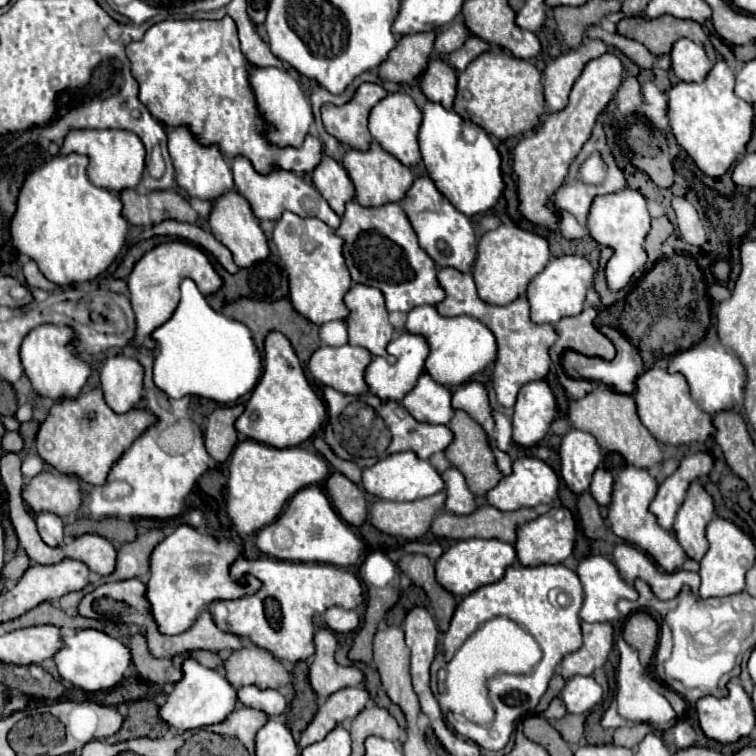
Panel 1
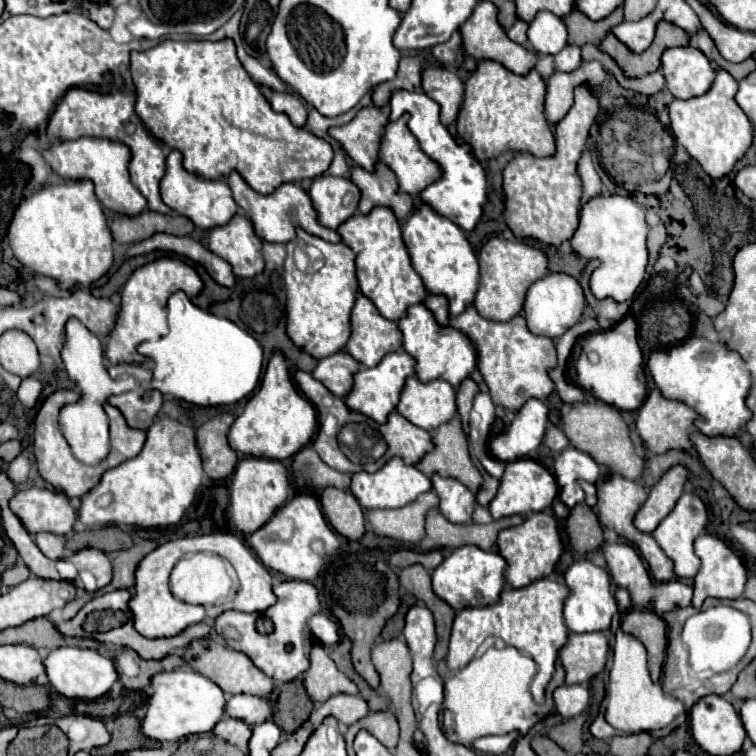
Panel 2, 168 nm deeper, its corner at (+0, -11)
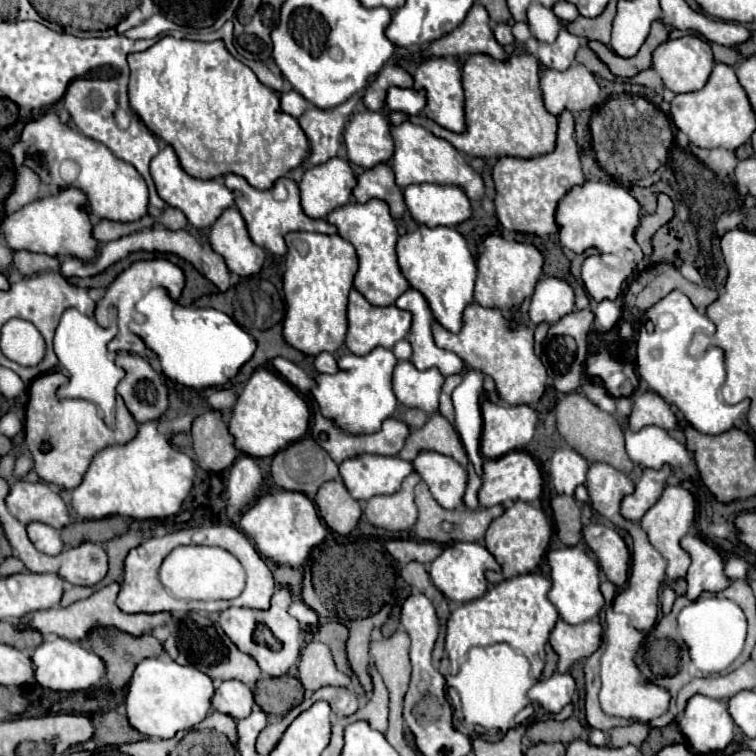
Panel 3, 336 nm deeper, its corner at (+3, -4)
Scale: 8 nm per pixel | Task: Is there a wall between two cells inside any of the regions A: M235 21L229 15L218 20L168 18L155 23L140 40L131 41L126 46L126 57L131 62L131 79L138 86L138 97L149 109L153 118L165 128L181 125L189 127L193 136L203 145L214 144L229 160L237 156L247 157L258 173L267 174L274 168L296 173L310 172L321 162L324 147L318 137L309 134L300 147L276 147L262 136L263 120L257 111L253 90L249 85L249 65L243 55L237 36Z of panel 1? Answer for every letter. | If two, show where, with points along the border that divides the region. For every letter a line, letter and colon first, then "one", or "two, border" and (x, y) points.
A: one

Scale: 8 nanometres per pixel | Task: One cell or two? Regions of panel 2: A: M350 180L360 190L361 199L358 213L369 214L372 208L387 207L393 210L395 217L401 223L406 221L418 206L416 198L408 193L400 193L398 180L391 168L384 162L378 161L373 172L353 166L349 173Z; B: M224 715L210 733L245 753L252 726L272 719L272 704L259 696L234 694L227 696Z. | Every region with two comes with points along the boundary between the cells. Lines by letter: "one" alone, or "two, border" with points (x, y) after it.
A: one
B: two, border (225, 716), (242, 719), (251, 727)

